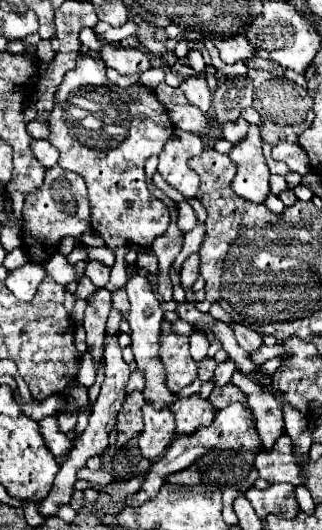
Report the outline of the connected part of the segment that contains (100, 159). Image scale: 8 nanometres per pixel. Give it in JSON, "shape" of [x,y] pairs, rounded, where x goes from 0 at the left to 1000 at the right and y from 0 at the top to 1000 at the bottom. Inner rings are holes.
{"shape":[[[248,104],[242,119],[224,134],[205,138],[199,153],[186,157],[174,183],[168,183],[168,209],[155,213],[155,258],[149,266],[186,285],[186,300],[180,311],[193,319],[230,323],[242,330],[261,334],[267,353],[273,353],[273,372],[280,372],[280,391],[286,391],[286,432],[298,443],[311,443],[329,462],[342,470],[360,470],[354,477],[385,489],[385,477],[366,477],[379,470],[391,470],[398,462],[441,462],[441,466],[466,466],[472,455],[491,443],[509,443],[522,425],[528,425],[528,402],[522,391],[491,379],[460,349],[453,349],[453,334],[447,334],[447,308],[453,300],[466,300],[484,289],[503,289],[503,277],[516,270],[516,262],[528,262],[540,247],[540,236],[522,225],[516,202],[503,194],[491,194],[484,179],[472,175],[472,168],[453,168],[441,160],[404,160],[391,168],[360,164],[354,157],[342,157],[329,149],[329,126],[311,111],[292,111],[280,104]],[[236,191],[292,191],[323,198],[317,209],[329,213],[273,213],[304,221],[304,228],[317,232],[304,243],[286,240],[255,240],[255,225],[242,228],[236,209],[242,198]]]}

